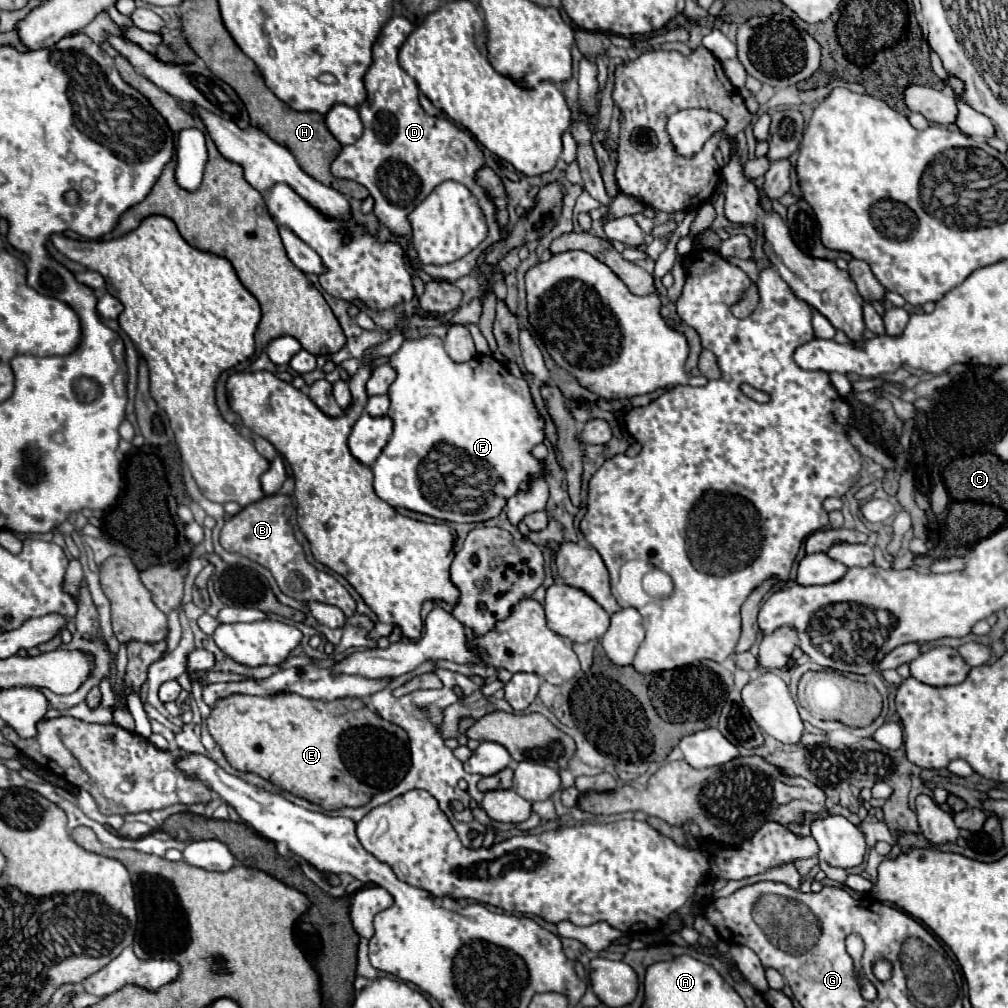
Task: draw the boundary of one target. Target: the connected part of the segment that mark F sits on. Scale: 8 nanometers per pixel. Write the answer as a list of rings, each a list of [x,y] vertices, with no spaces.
[[[425,336],[425,338],[419,338],[419,340],[405,340],[403,346],[391,356],[389,362],[397,372],[397,378],[393,382],[393,392],[389,394],[389,398],[391,398],[389,416],[393,420],[393,434],[391,434],[387,446],[383,448],[381,456],[371,466],[373,476],[375,476],[375,494],[381,500],[385,500],[391,506],[401,506],[401,508],[421,512],[421,514],[427,514],[427,516],[433,516],[433,518],[439,518],[439,520],[447,520],[447,522],[485,522],[485,520],[497,518],[503,512],[507,500],[517,496],[519,492],[527,490],[535,478],[547,476],[545,462],[537,460],[531,454],[531,450],[545,440],[545,418],[541,416],[541,412],[535,406],[529,384],[521,378],[515,378],[499,360],[495,360],[493,356],[477,354],[469,362],[453,362],[449,358],[449,354],[445,352],[441,338]]]

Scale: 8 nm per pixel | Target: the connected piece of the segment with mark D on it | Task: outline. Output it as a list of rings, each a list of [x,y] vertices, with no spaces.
[[[393,16],[383,26],[381,36],[373,44],[373,62],[365,74],[367,100],[359,106],[359,116],[365,128],[363,136],[355,144],[341,148],[339,156],[331,164],[331,174],[335,178],[349,178],[363,184],[369,190],[369,194],[375,198],[375,208],[373,208],[375,216],[397,236],[399,234],[407,236],[411,232],[407,224],[407,214],[421,200],[425,200],[437,184],[445,180],[455,180],[467,186],[471,194],[477,198],[479,208],[485,216],[489,228],[487,238],[467,256],[451,264],[423,266],[423,270],[431,278],[455,282],[463,276],[469,276],[477,268],[477,258],[489,246],[501,240],[501,232],[495,224],[495,206],[489,202],[483,188],[475,182],[475,172],[485,164],[481,148],[477,146],[473,136],[467,130],[459,128],[455,122],[447,118],[429,116],[419,104],[417,82],[397,64],[397,52],[411,32],[413,32],[413,24],[403,16]]]

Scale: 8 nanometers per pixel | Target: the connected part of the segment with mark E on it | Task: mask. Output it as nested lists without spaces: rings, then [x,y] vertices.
[[[289,692],[265,698],[235,694],[217,702],[207,718],[207,726],[209,734],[221,746],[227,762],[235,770],[253,772],[299,798],[323,806],[325,810],[365,806],[377,792],[395,788],[411,768],[407,732],[397,724],[383,720],[361,698],[325,702]]]

